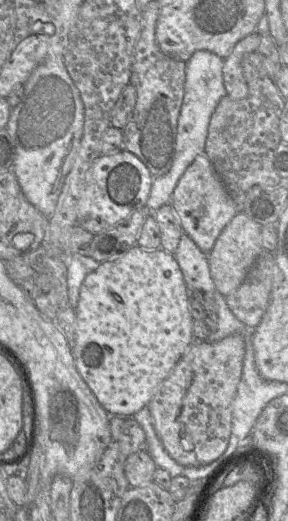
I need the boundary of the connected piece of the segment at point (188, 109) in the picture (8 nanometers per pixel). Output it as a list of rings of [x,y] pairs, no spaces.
[[[205,50],[196,51],[186,62],[184,97],[177,124],[175,153],[170,170],[154,177],[146,208],[157,211],[165,204],[171,204],[171,197],[180,178],[197,156],[205,152],[205,143],[211,116],[219,101],[225,96],[223,82],[224,59]]]

